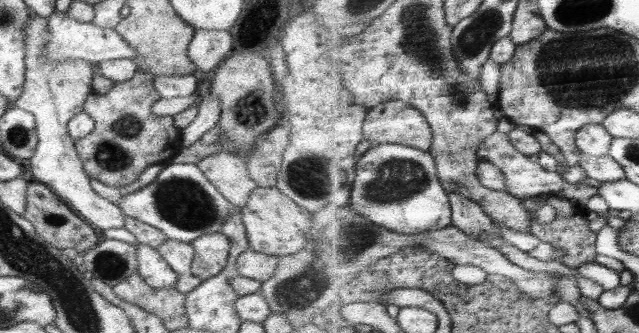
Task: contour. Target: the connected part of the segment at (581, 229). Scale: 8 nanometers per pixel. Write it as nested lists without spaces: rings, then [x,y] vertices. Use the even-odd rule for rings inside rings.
[[[544,194],[535,198],[525,199],[524,205],[532,215],[532,230],[537,237],[543,241],[552,243],[554,248],[564,249],[566,254],[560,258],[560,262],[565,263],[570,269],[579,269],[586,263],[596,263],[598,259],[597,242],[599,241],[599,233],[591,228],[591,221],[588,218],[590,209],[582,205],[574,204],[570,198],[564,198],[560,194]],[[542,205],[552,205],[556,209],[556,218],[554,222],[544,224],[536,218],[536,211]]]

